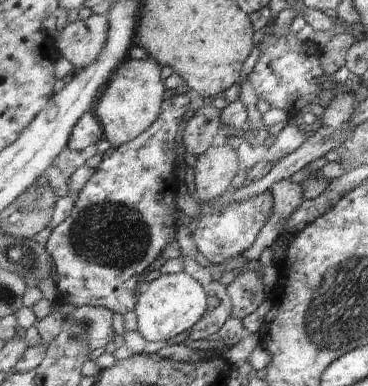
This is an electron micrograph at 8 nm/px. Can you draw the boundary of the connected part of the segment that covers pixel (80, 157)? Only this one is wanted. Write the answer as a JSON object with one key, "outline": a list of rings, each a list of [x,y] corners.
{"outline":[[[69,147],[56,157],[56,163],[45,175],[59,197],[69,195],[70,179],[80,167],[85,166],[85,163],[87,163],[87,155],[83,153],[83,150],[74,150]]]}

